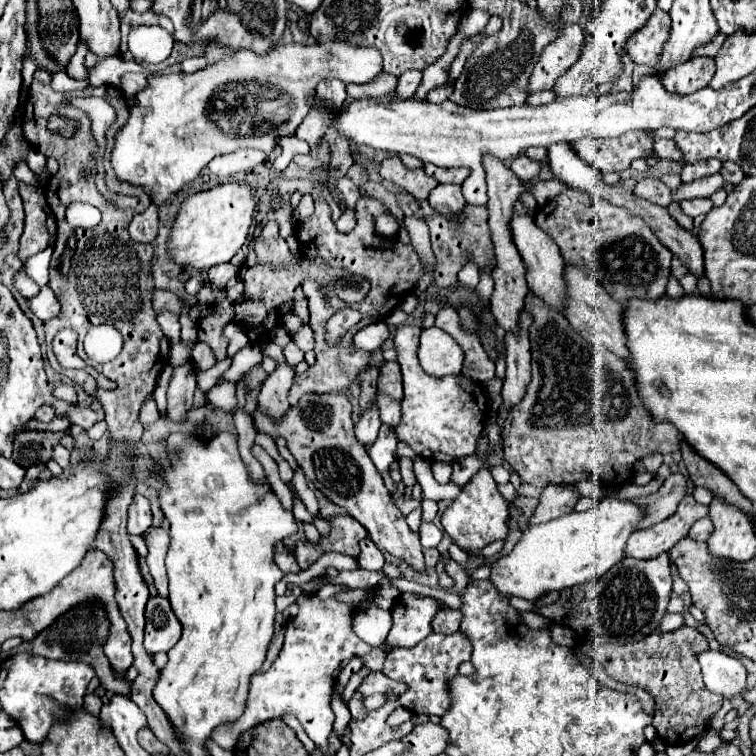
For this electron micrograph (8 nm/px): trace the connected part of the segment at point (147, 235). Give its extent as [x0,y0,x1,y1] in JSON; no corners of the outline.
[129,203,159,243]

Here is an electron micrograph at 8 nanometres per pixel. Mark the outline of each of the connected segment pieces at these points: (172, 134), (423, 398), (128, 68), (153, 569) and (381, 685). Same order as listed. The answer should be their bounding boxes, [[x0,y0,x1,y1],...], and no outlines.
[[113,41,381,205],[395,325,487,463],[88,55,151,87],[147,521,169,595],[357,671,407,697]]

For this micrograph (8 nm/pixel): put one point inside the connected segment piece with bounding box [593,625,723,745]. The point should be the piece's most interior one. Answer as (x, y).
(665, 663)

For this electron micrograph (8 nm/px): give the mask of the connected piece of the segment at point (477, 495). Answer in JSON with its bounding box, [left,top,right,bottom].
[441,467,509,553]

